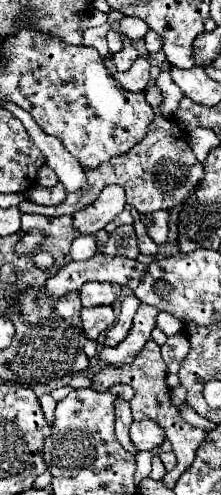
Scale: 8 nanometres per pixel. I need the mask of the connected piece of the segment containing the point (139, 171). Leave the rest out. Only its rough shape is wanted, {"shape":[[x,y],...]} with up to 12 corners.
{"shape":[[156,116],[130,152],[86,170],[88,182],[58,206],[18,210],[74,214],[108,184],[140,214],[170,210],[204,176],[174,118]]}

